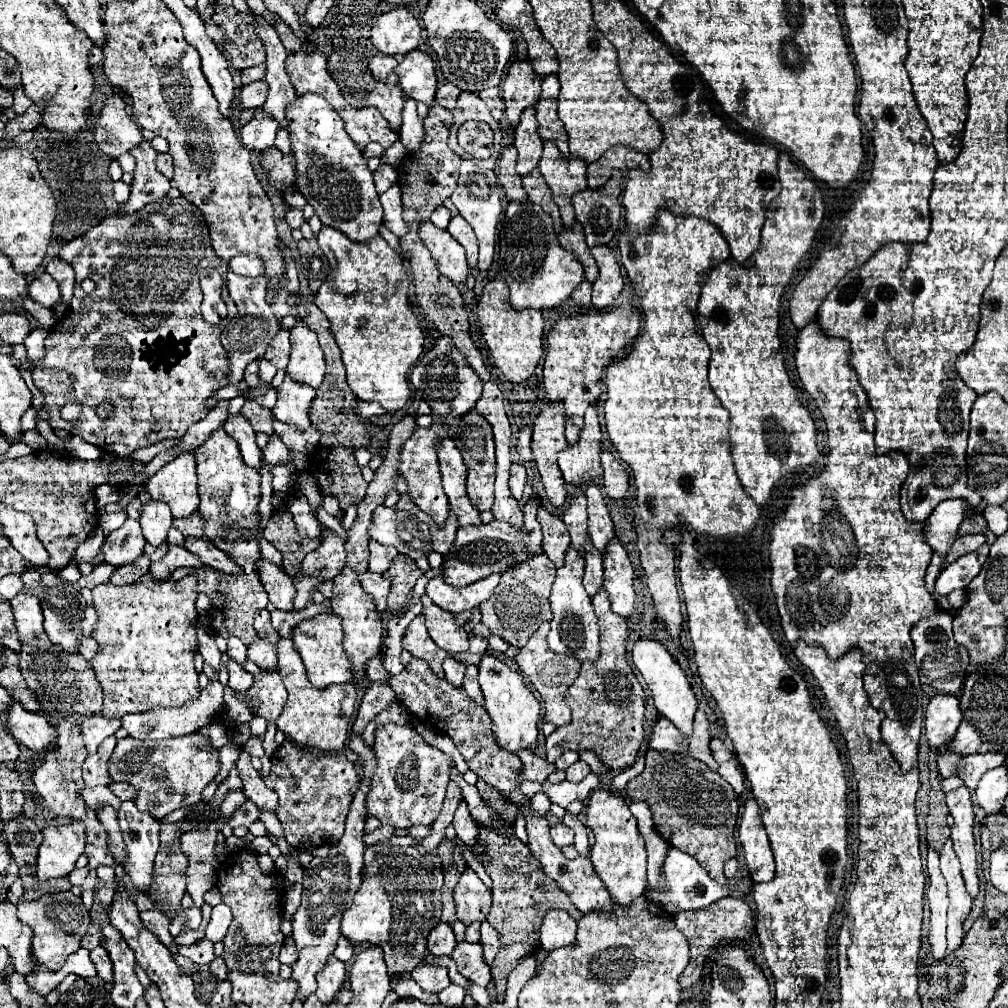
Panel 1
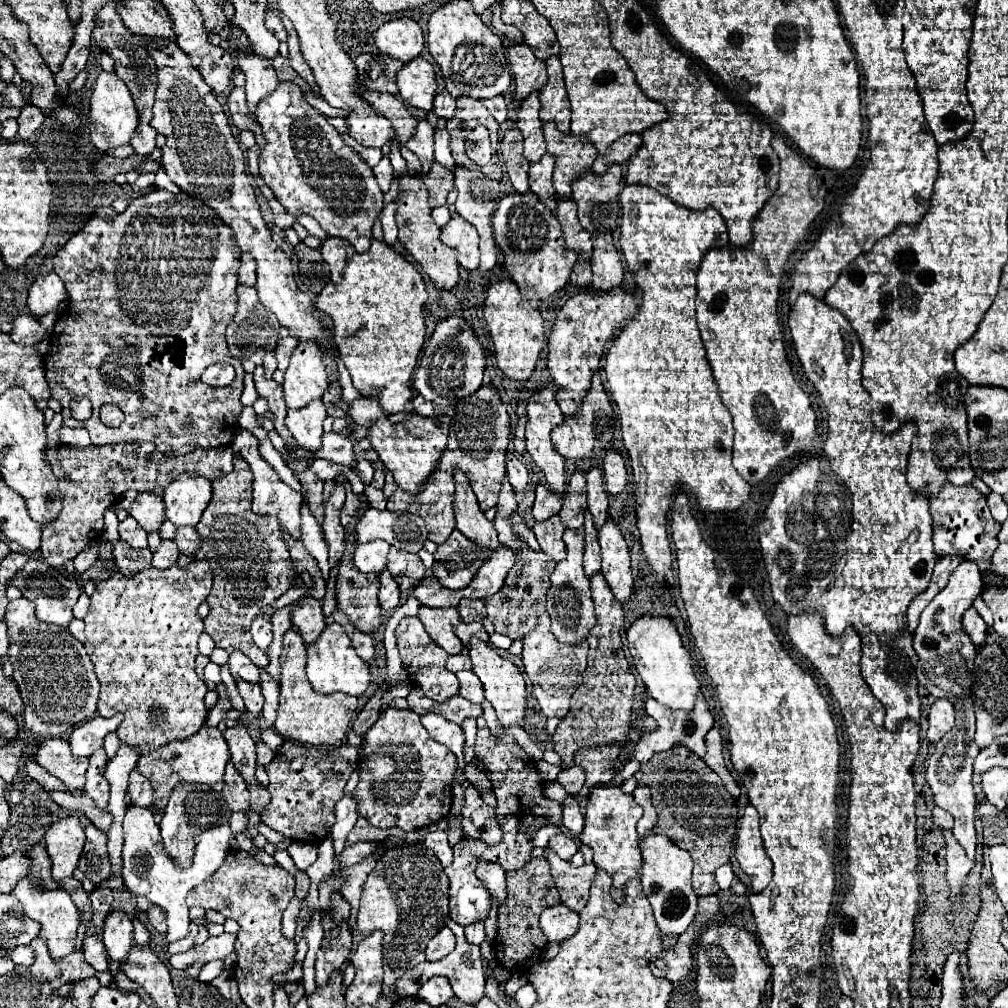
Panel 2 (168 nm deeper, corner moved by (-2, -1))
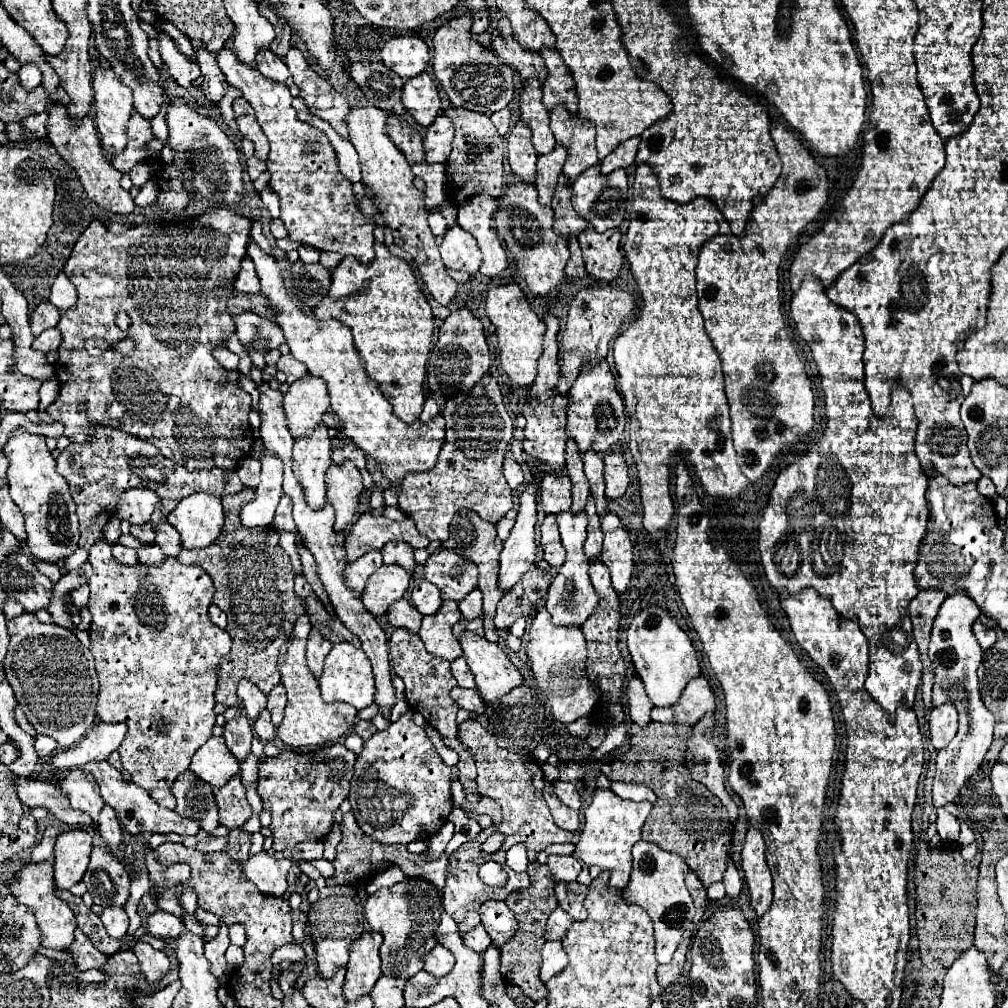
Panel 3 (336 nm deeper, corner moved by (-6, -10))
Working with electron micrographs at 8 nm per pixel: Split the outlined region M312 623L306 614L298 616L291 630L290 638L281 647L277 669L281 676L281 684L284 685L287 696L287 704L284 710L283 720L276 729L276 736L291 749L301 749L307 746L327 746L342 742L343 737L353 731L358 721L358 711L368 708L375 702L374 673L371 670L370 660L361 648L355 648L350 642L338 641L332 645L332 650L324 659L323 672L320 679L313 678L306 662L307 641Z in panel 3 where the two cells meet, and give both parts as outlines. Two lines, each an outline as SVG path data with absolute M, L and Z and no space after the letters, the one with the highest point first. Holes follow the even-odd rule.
M306 614L298 616L291 630L290 638L281 647L277 669L281 676L287 696L283 720L276 729L276 736L291 749L301 749L307 746L327 746L342 742L343 737L353 731L358 721L358 711L354 706L343 702L326 703L321 696L317 678L313 678L306 662L307 641L312 623Z
M338 641L332 645L317 682L326 703L343 702L361 711L375 702L375 681L370 660L361 648L355 648L350 642Z

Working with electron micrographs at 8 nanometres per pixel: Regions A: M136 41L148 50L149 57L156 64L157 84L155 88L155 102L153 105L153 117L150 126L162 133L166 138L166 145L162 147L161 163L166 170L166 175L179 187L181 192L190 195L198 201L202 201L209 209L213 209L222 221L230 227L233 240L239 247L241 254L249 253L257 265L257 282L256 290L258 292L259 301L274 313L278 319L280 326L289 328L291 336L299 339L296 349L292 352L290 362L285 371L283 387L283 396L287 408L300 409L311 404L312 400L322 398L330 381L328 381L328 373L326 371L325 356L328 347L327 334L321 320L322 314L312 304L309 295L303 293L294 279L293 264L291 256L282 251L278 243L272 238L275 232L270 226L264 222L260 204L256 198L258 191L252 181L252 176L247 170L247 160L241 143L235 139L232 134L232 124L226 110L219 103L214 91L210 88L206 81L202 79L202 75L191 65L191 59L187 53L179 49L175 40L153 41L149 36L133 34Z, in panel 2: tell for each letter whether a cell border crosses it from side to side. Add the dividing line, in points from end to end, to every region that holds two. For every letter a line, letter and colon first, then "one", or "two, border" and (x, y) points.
A: two, border (299, 340), (313, 340), (325, 347)

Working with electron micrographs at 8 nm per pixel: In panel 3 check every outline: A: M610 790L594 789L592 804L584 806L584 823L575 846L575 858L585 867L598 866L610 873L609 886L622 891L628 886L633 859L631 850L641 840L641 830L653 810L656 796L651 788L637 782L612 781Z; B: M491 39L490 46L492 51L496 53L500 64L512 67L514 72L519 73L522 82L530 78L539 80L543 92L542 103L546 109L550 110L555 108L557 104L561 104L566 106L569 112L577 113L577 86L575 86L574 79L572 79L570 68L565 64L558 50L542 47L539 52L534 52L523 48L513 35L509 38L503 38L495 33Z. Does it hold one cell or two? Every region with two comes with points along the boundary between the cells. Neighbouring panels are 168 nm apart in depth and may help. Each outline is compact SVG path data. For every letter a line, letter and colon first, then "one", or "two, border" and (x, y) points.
A: two, border (611, 788), (619, 797), (647, 800), (653, 804)
B: two, border (539, 52), (546, 69), (546, 77), (542, 83)

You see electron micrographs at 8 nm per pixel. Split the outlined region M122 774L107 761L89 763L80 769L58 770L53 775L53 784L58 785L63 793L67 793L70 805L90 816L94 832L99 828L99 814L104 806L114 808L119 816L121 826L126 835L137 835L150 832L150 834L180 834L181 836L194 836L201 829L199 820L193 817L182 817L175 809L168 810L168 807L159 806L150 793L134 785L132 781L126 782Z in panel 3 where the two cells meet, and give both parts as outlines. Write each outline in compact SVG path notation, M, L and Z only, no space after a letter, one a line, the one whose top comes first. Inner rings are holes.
M107 761L89 763L81 767L86 774L92 774L95 782L98 783L99 794L104 799L104 803L114 808L117 816L119 816L121 826L126 835L137 835L139 833L150 832L150 834L180 834L181 836L194 836L201 829L199 820L193 817L182 817L177 814L175 809L168 810L168 807L159 806L150 793L134 785L132 781L126 782L122 778L122 774L114 766Z
M77 767L56 771L52 781L63 793L67 793L72 808L90 816L94 832L97 832L99 814L107 804L99 794L98 783L95 782L94 776Z

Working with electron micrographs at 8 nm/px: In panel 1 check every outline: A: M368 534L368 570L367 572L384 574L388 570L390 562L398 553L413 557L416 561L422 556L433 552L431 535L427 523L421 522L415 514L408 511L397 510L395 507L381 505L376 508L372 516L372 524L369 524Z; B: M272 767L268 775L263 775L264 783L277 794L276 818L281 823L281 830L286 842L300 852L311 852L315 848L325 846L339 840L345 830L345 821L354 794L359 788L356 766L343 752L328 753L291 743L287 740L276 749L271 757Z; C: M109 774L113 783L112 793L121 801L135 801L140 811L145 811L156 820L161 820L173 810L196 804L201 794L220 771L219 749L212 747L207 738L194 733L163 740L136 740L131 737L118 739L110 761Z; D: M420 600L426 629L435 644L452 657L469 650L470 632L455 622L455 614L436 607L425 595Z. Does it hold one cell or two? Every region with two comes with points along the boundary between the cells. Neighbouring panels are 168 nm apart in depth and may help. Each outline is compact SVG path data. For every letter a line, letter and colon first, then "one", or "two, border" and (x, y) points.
A: two, border (370, 539), (391, 545), (399, 552)
B: one
C: two, border (113, 783), (116, 781), (131, 783), (136, 790), (135, 800)
D: one

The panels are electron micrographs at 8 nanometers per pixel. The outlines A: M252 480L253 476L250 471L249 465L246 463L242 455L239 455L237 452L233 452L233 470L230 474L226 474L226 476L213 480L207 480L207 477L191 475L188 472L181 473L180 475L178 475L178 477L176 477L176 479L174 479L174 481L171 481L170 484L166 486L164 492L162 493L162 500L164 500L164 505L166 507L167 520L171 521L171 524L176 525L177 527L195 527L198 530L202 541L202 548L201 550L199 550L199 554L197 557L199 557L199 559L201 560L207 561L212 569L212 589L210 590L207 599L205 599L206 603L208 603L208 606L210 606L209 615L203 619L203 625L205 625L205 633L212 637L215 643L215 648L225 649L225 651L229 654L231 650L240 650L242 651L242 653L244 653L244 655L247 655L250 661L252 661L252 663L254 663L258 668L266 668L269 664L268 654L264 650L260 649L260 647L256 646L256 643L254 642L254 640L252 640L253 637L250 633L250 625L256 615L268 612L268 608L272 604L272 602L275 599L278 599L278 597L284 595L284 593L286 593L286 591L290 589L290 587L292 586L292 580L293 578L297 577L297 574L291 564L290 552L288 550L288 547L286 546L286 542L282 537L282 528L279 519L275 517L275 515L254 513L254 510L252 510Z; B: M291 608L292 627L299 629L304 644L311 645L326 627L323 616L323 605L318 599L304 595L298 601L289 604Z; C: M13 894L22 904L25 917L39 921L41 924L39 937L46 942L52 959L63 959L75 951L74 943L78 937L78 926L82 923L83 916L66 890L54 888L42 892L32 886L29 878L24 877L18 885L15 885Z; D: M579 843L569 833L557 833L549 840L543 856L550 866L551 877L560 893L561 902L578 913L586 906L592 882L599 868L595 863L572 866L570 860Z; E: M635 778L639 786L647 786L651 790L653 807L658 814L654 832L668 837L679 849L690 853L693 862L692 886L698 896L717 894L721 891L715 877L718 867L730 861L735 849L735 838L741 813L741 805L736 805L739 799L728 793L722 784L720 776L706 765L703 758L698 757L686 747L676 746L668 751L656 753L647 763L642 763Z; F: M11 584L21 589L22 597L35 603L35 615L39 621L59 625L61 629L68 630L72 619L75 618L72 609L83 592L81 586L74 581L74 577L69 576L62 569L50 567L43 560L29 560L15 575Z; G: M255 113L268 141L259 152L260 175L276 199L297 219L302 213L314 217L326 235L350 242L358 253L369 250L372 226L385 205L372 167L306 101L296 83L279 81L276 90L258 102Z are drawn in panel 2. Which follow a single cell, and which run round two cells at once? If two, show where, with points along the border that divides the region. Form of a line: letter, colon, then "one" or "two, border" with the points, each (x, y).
A: two, border (211, 480), (211, 497), (201, 512), (199, 520), (195, 525), (196, 527)
B: one
C: one
D: two, border (548, 847), (558, 856), (569, 861)
E: one
F: one
G: one

